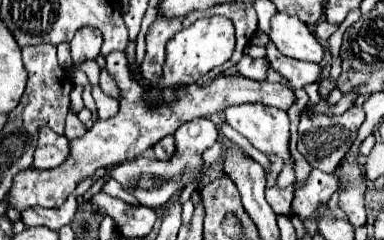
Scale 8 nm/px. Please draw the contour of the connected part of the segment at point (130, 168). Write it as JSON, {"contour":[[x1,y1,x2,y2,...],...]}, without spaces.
{"contour":[[194,119,194,121,188,121,182,127,178,127,178,131,174,133,174,139,176,139,176,153,170,161,152,161,150,157,136,157,122,165,114,165,108,173,108,177,116,179,126,191,130,191,146,207,156,209,160,205,166,205,168,199,176,191,190,185,192,179,200,173,202,151,216,143,218,129,210,119]]}

